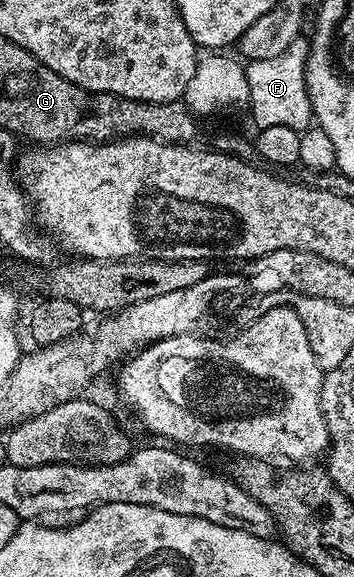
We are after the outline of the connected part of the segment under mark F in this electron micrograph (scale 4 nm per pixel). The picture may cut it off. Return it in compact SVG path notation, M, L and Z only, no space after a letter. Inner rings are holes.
M301 36L278 56L258 58L247 63L249 96L246 106L252 109L252 118L257 122L257 127L274 128L274 124L282 124L286 128L302 131L313 125L312 101L306 82L309 49L309 39Z

